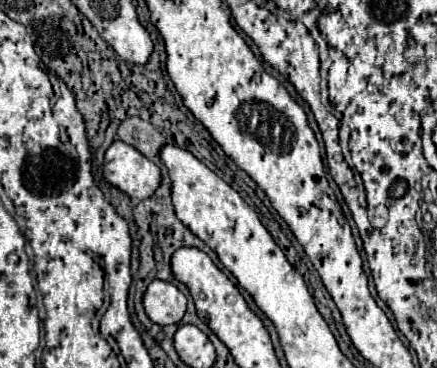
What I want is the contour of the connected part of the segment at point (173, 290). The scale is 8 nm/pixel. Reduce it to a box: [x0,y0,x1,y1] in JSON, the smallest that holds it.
[143,279,187,325]

